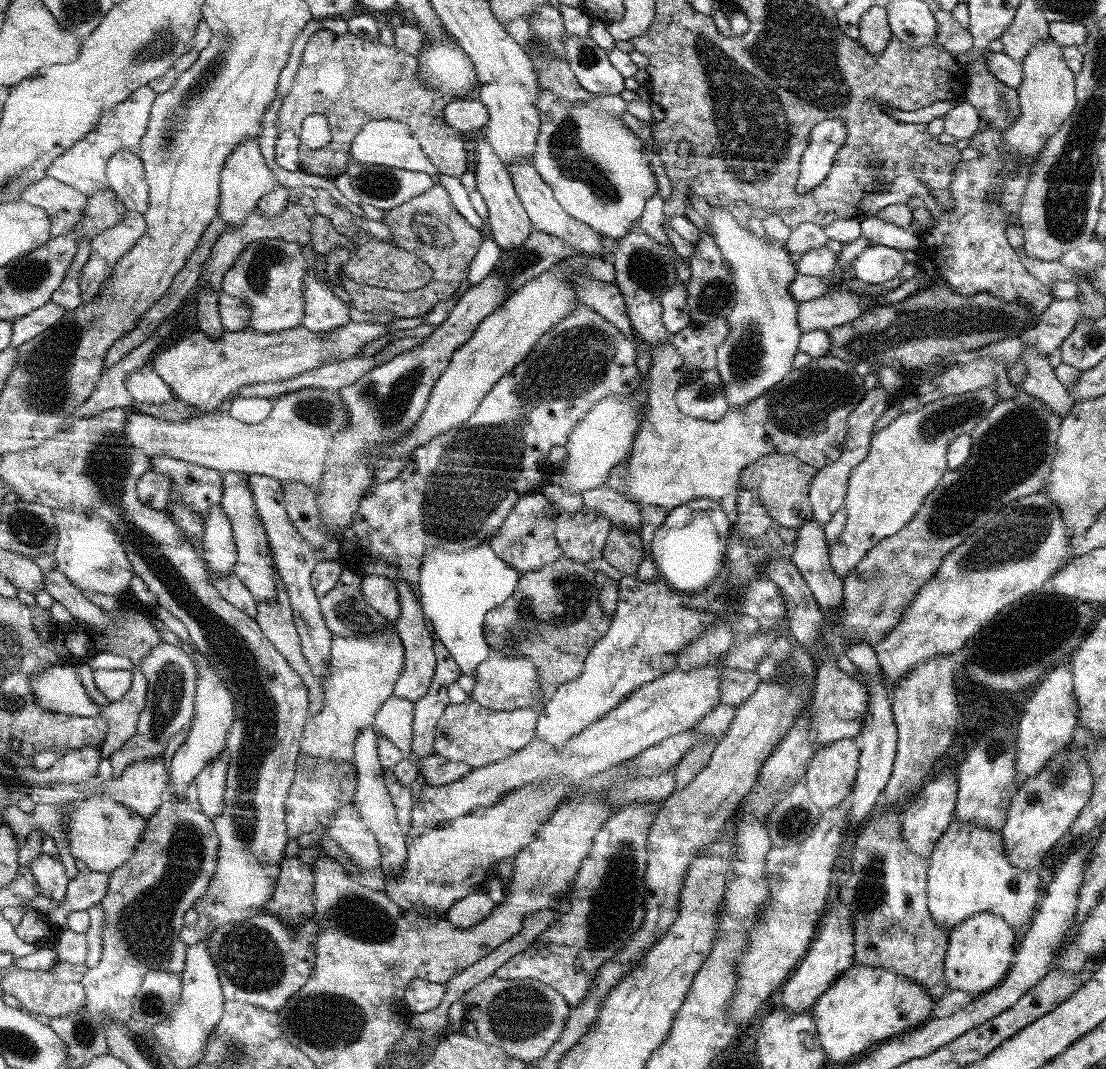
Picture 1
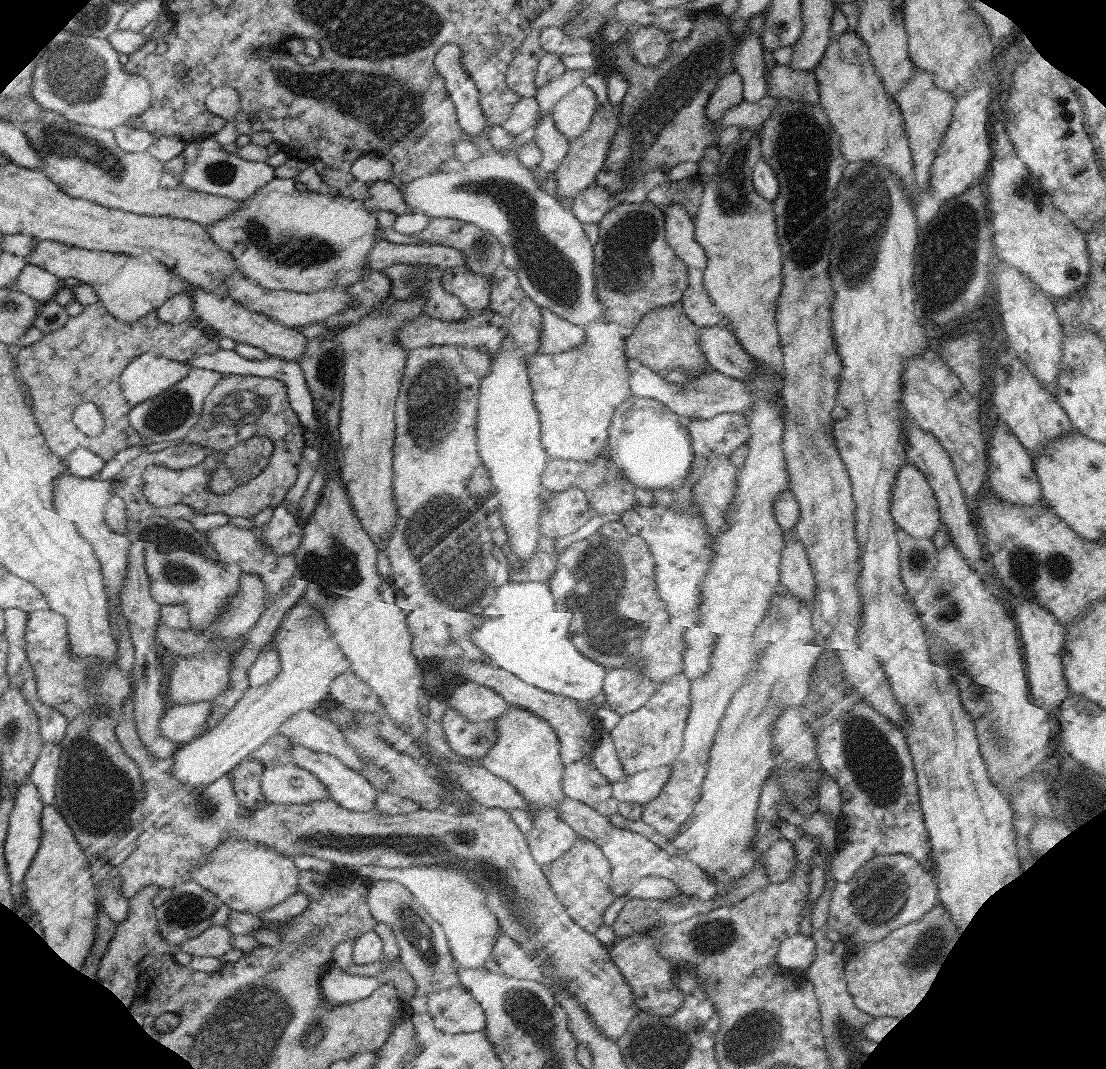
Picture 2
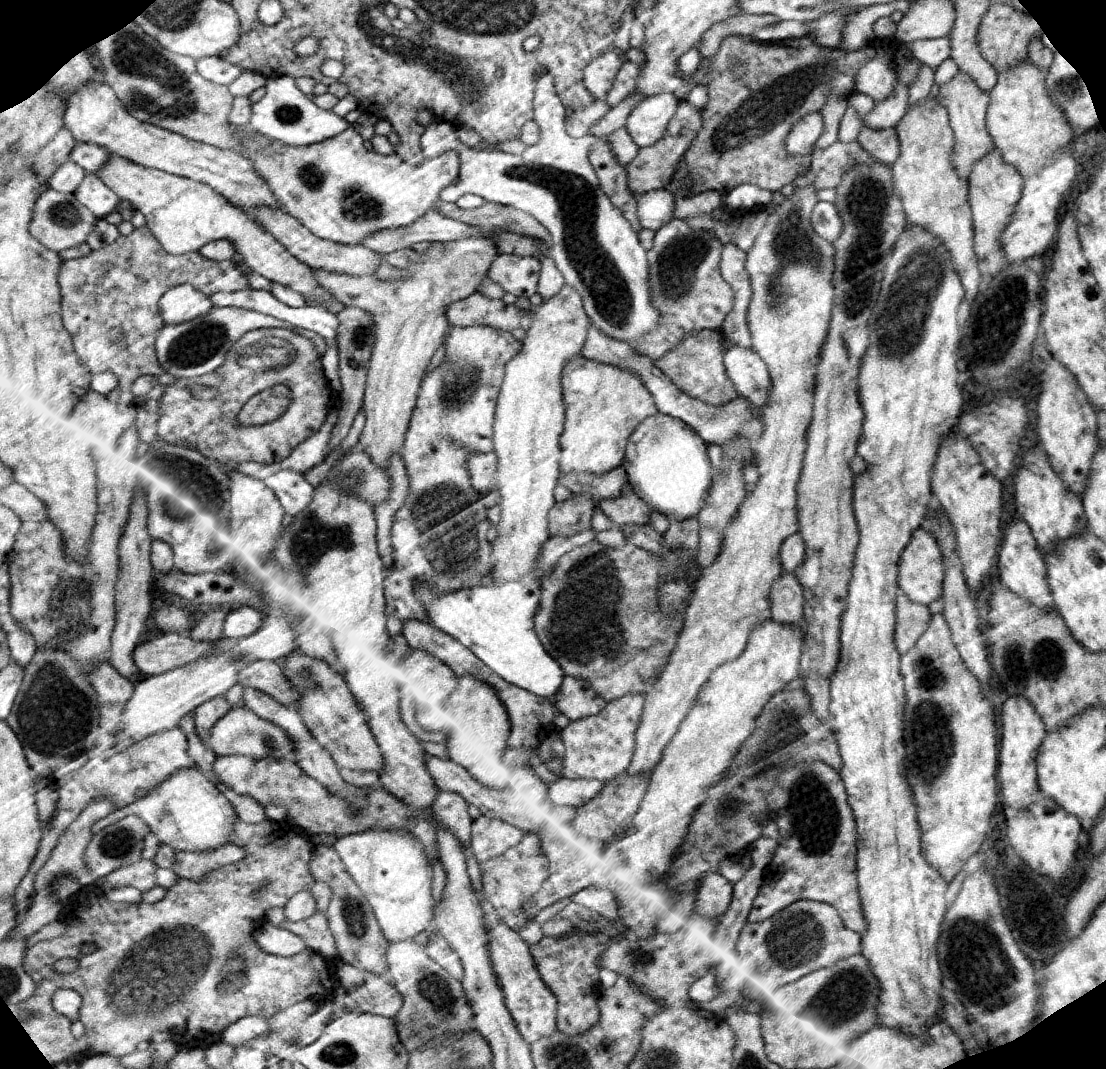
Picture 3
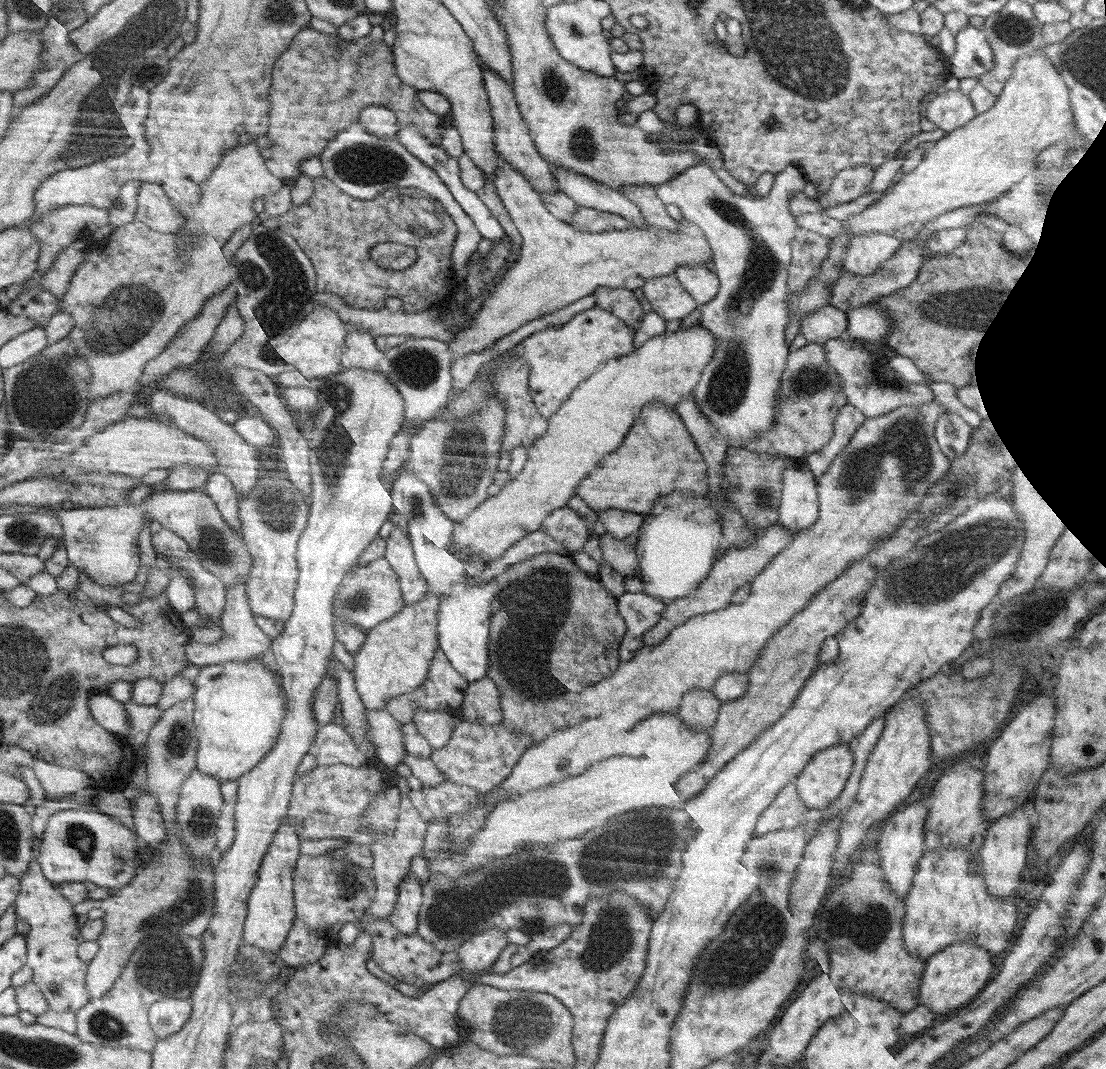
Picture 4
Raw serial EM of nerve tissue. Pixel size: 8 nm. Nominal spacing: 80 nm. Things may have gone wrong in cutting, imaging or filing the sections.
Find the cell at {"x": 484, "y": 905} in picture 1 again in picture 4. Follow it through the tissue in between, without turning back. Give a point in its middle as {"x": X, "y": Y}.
{"x": 481, "y": 952}

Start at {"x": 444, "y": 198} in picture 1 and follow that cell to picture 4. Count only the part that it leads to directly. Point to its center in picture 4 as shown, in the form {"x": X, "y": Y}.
{"x": 335, "y": 231}

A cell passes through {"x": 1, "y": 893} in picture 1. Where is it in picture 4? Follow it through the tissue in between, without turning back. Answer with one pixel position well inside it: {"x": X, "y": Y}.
{"x": 53, "y": 938}

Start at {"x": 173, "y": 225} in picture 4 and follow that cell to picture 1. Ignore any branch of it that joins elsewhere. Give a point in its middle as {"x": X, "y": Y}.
{"x": 125, "y": 173}

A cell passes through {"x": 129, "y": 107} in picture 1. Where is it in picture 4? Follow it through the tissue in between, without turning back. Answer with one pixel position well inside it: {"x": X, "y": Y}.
{"x": 100, "y": 186}

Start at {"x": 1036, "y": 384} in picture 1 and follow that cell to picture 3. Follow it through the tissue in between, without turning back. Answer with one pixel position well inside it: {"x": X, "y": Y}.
{"x": 884, "y": 144}

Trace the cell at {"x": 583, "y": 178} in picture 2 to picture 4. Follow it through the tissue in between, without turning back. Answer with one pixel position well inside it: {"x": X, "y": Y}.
{"x": 848, "y": 291}

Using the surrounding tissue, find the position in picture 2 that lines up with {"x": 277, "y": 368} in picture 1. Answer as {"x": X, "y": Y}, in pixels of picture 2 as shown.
{"x": 250, "y": 619}

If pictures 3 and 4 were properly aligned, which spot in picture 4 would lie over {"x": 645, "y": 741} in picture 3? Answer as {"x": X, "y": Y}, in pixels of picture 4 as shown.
{"x": 519, "y": 775}

